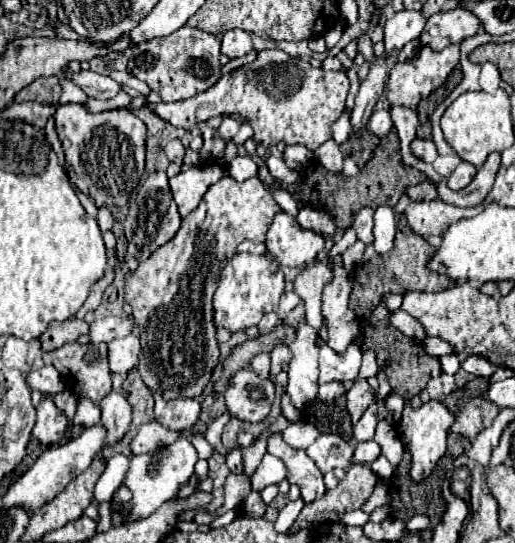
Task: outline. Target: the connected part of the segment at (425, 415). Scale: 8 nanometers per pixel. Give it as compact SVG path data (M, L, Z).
M429 400L427 404L423 404L417 410L411 408L409 402L405 402L401 420L397 424L397 432L399 432L399 440L403 442L405 450L409 450L409 454L411 454L411 478L415 482L425 480L431 474L431 470L435 468L437 460L445 454L447 432L449 432L449 426L453 424L453 420L455 420L453 414L437 400Z

